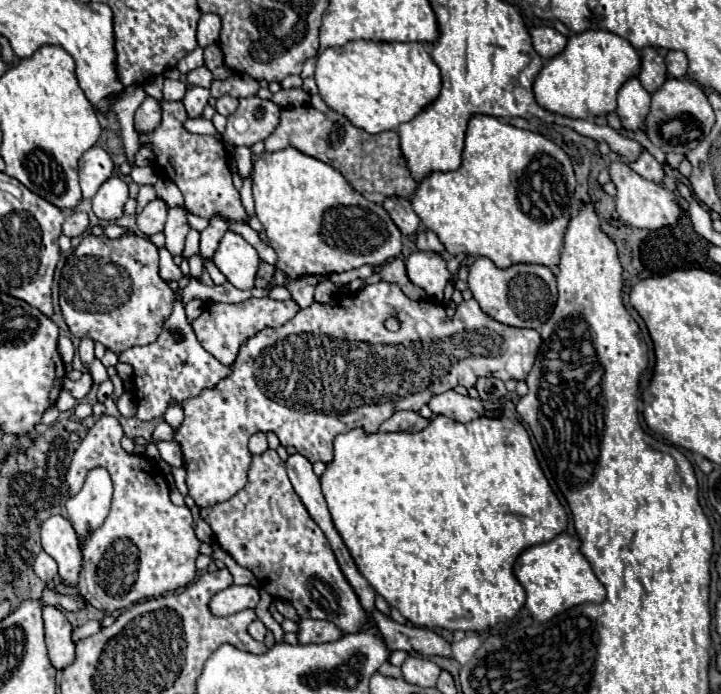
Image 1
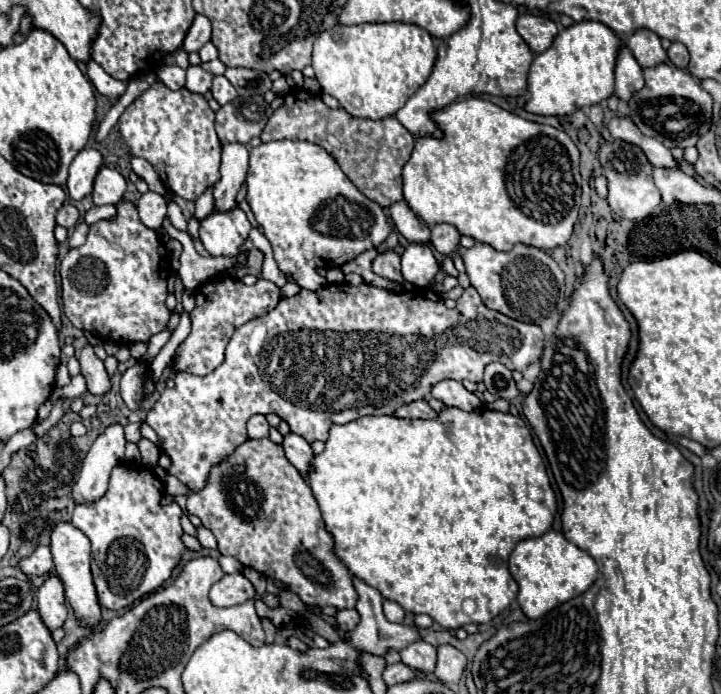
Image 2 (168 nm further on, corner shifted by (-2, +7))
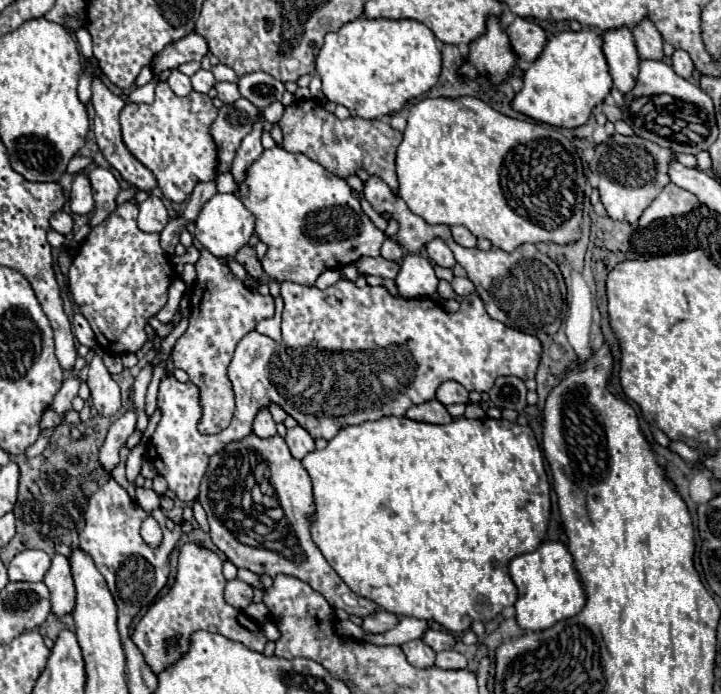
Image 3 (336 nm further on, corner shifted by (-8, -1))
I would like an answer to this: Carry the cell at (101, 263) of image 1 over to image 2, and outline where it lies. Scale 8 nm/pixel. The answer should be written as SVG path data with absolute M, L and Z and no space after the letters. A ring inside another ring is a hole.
M119 200L115 206L115 220L99 220L89 226L85 244L69 250L61 260L63 312L75 328L93 330L105 340L147 342L167 326L171 316L165 306L171 258L159 234L139 220L133 202Z

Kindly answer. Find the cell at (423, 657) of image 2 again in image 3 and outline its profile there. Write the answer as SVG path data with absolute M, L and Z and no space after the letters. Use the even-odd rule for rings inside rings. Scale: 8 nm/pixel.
M411 640L401 646L401 650L407 656L407 662L415 668L429 668L435 664L435 652L425 646L421 640Z

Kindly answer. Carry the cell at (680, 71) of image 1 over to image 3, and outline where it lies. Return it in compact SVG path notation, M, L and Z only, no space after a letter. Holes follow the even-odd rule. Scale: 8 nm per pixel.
M675 50L675 54L671 56L671 60L673 60L673 70L679 76L683 76L683 78L691 78L693 76L695 66L693 66L693 60L689 58L689 54L685 50Z

